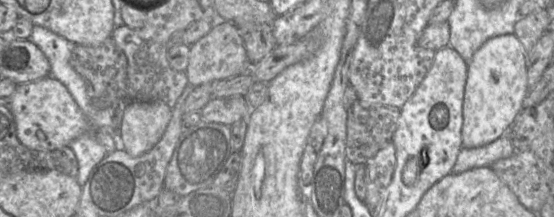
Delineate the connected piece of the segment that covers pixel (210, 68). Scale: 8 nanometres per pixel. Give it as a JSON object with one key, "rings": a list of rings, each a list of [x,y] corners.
{"rings":[[[217,19],[209,33],[190,46],[186,75],[188,84],[197,87],[205,83],[250,73],[251,66],[237,26],[223,19]]]}

